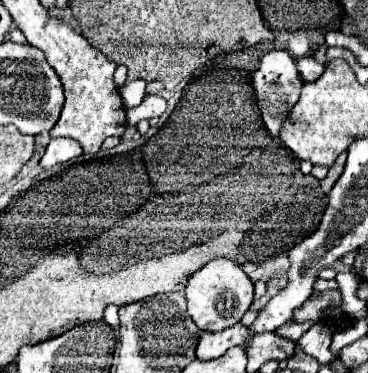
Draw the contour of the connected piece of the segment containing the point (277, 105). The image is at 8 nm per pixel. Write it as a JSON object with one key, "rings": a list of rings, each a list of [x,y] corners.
{"rings":[[[268,51],[266,55],[260,57],[258,67],[250,73],[250,77],[252,77],[254,95],[256,95],[260,113],[262,113],[262,121],[264,121],[270,137],[278,139],[280,129],[282,129],[286,117],[290,115],[292,107],[298,103],[298,99],[300,99],[300,89],[302,89],[302,85],[304,85],[302,79],[300,79],[300,73],[296,71],[294,59],[292,59],[286,51]]]}

